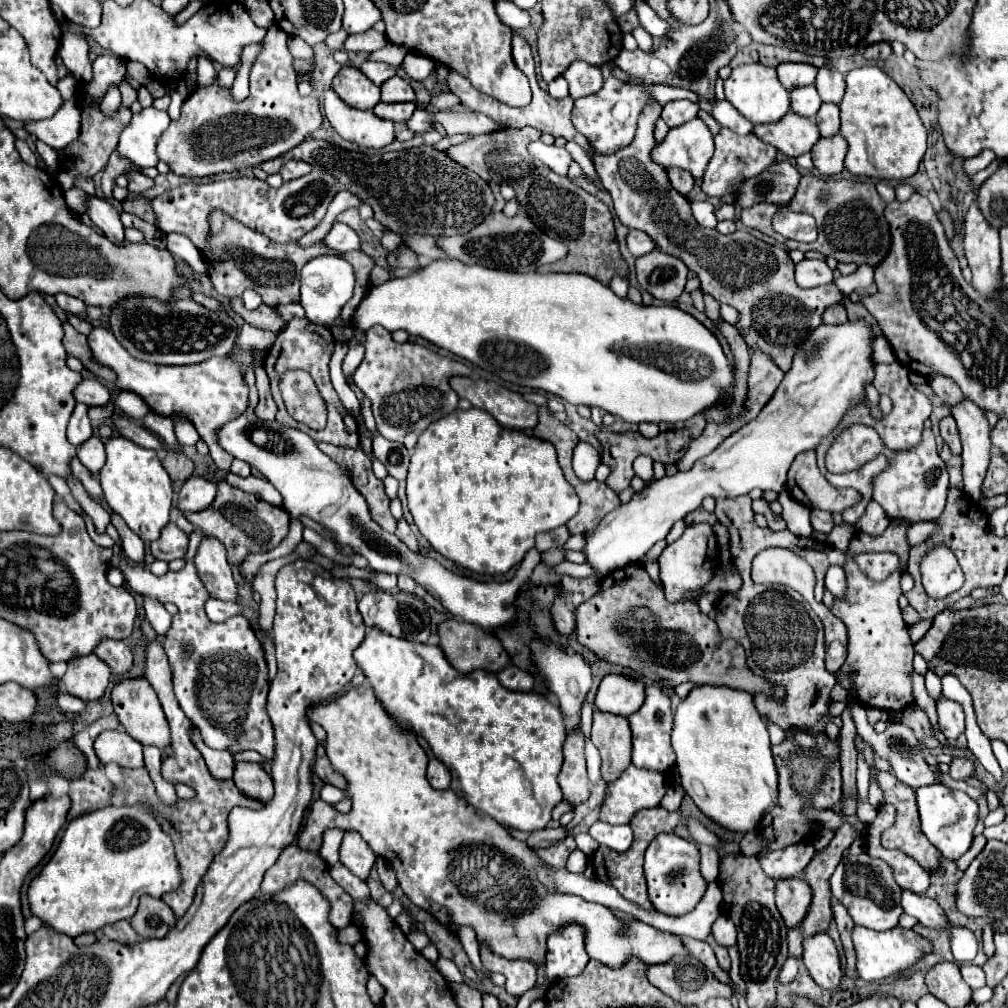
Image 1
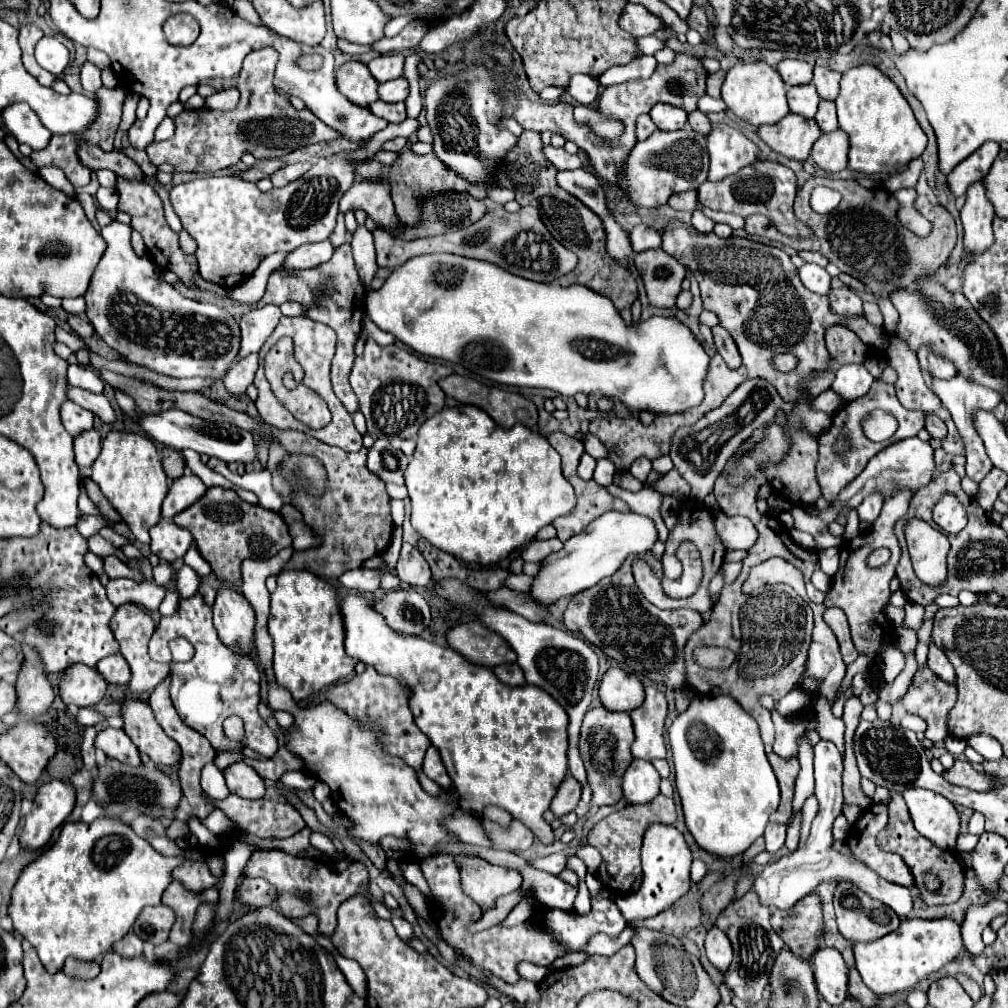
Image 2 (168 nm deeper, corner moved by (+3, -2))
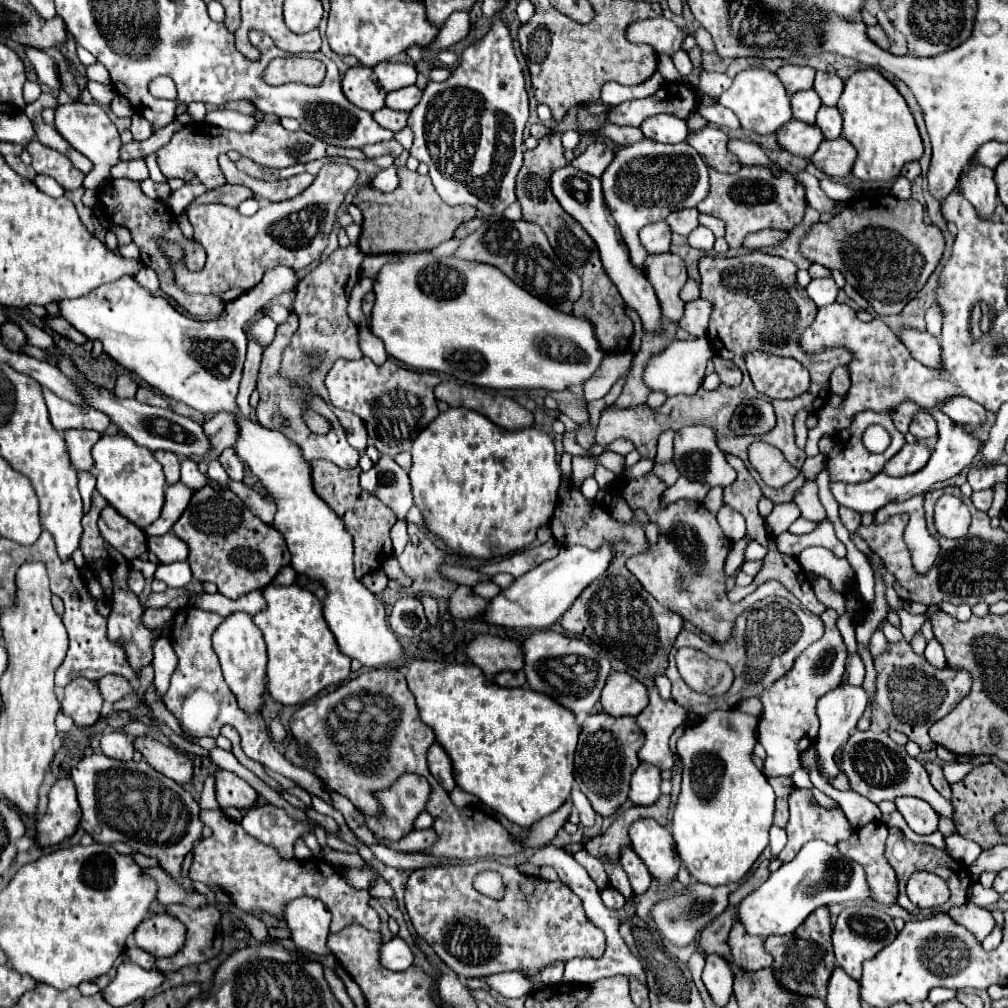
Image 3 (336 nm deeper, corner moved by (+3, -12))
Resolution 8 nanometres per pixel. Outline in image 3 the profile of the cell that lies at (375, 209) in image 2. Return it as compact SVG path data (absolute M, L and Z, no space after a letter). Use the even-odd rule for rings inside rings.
M389 166L385 170L381 170L375 180L373 180L373 186L381 192L393 192L399 184L399 176L397 176L397 166Z

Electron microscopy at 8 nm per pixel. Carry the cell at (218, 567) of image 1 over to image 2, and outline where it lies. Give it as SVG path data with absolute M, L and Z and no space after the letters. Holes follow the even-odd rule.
M221 586L217 590L213 604L213 624L223 644L251 652L255 612L239 590L231 586Z

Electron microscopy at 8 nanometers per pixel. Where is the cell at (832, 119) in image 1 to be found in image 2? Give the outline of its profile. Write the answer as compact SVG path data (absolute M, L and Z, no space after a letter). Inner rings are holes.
M821 100L821 106L815 114L815 120L821 128L821 132L833 132L837 130L837 116L835 116L835 102Z

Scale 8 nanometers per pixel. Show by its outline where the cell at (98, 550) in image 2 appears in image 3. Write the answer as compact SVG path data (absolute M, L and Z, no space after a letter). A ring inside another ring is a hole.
M131 569L128 574L127 582L135 594L140 595L142 593L145 586L145 579L140 572Z

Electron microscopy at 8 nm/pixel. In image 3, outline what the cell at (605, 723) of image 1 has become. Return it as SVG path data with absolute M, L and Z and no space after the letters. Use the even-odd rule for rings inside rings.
M605 712L587 716L575 752L575 784L589 798L593 810L601 816L613 816L629 794L629 780L639 766L637 752L645 742L645 734L635 718L613 718Z

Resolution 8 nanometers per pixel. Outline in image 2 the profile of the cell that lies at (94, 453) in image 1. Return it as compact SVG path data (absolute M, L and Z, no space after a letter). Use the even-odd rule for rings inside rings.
M97 430L83 432L75 438L75 462L81 470L91 468L91 464L97 460L101 454L101 438Z

